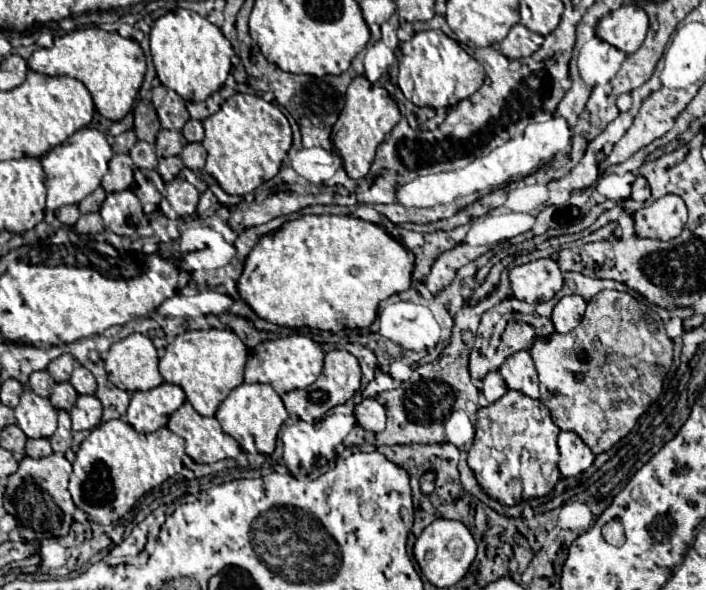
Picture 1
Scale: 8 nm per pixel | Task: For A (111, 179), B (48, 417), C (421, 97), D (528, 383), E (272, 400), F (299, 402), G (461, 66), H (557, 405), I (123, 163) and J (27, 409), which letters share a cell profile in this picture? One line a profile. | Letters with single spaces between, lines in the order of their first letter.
A I
B J
C G
D
E
F
H

